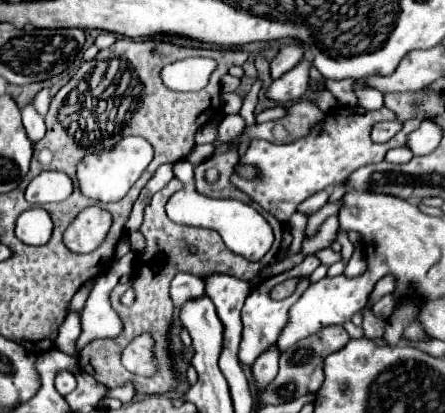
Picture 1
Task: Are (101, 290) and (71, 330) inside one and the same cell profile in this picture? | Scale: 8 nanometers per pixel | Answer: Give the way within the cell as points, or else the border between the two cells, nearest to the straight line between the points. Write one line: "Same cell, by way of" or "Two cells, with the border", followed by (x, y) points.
Two cells, with the border (80, 350), (78, 348), (78, 340), (79, 337), (82, 335), (81, 312)

